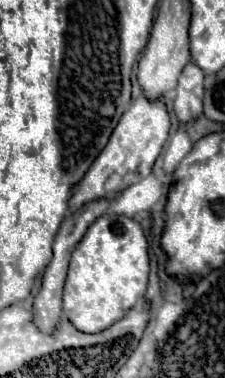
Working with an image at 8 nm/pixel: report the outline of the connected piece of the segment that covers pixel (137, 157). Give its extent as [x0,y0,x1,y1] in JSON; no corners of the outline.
[69,96,171,208]

